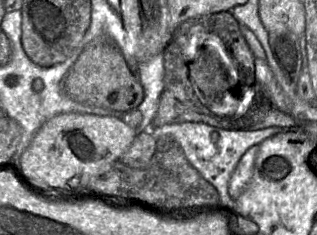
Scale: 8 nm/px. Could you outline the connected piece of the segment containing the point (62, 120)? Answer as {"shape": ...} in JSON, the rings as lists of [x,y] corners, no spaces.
{"shape":[[[63,113],[56,115],[49,120],[47,120],[34,134],[30,144],[27,148],[22,152],[20,157],[19,167],[22,172],[35,184],[40,186],[51,186],[51,187],[61,187],[61,188],[88,188],[88,184],[92,178],[97,177],[98,175],[104,173],[108,168],[116,161],[119,161],[122,155],[128,150],[128,148],[133,143],[136,137],[136,129],[130,127],[126,124],[121,117],[115,116],[100,116],[94,114],[83,114],[83,113]]]}

